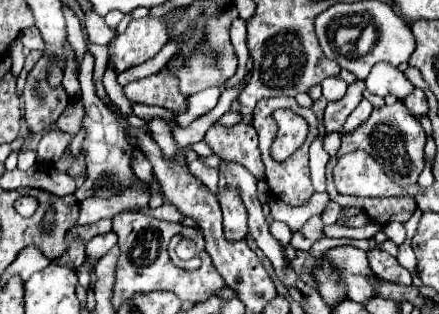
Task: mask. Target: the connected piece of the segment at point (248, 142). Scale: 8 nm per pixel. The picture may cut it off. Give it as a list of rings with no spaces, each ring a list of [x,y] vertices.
[[[235,124],[231,128],[211,126],[205,134],[205,142],[211,146],[211,140],[215,140],[213,144],[215,154],[223,156],[223,160],[239,162],[257,180],[265,180],[263,162],[257,148],[257,134],[251,126],[245,126],[245,124]]]

